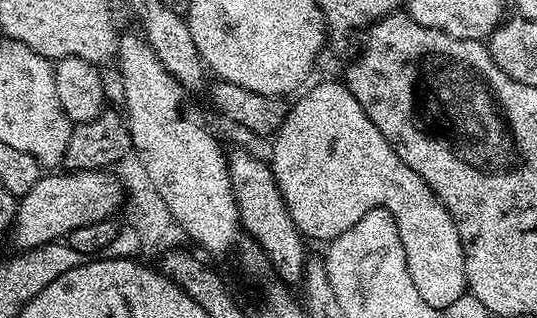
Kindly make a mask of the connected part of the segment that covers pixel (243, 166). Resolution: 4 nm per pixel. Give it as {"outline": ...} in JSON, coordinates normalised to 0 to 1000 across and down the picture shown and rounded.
{"outline":[[[438,478],[423,506],[423,547],[430,563],[430,591],[441,623],[445,695],[453,704],[454,733],[490,783],[495,814],[520,852],[518,877],[555,884],[564,862],[568,802],[564,767],[568,745],[546,698],[538,660],[527,632],[527,613],[505,541],[503,513],[495,500],[480,503],[460,478]]]}

